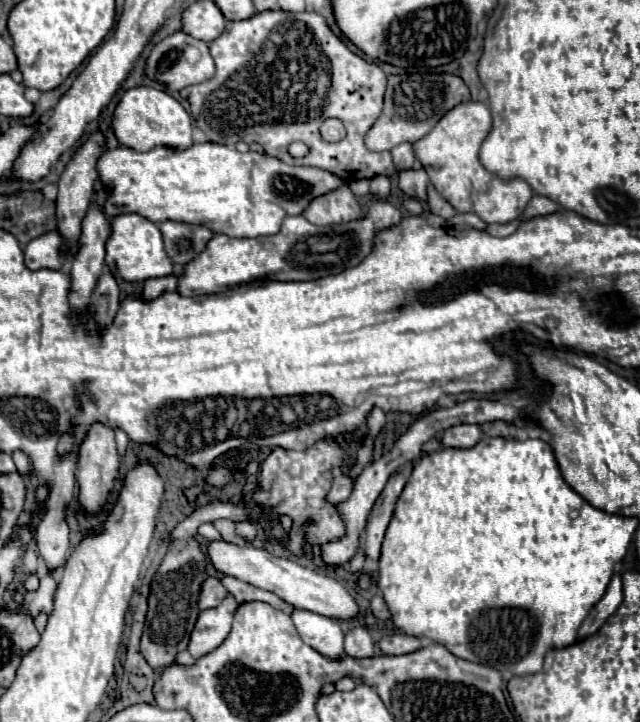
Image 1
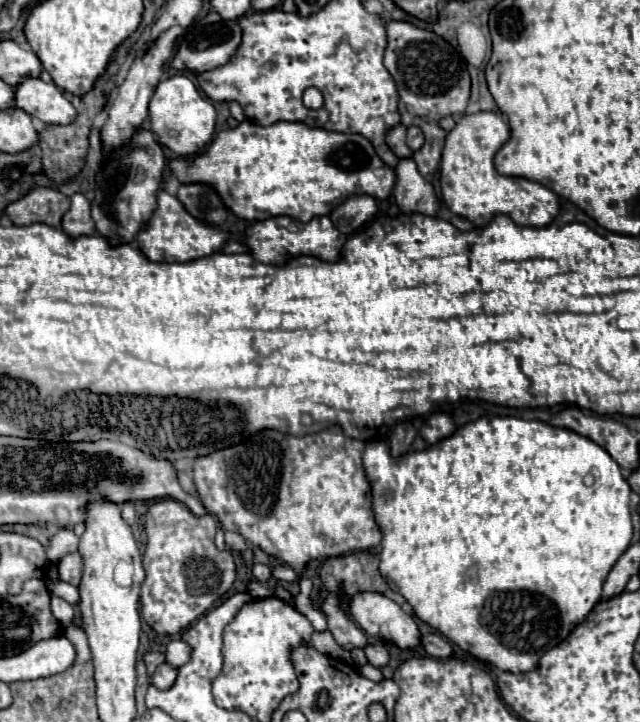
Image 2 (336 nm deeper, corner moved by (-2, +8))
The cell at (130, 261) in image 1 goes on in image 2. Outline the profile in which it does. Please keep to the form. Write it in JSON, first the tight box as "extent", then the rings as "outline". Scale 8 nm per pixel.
{"extent":[138,191,230,263],"outline":[[[166,191],[158,193],[158,209],[154,211],[152,219],[146,223],[146,227],[138,233],[138,247],[144,251],[144,255],[150,261],[166,261],[166,263],[184,263],[184,261],[194,261],[200,257],[206,257],[210,253],[220,251],[230,233],[216,227],[216,225],[206,225],[204,221],[198,221],[192,217],[184,205],[178,201],[178,197],[168,195]]]}

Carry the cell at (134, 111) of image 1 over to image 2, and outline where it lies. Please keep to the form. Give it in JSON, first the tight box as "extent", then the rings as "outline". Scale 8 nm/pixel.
{"extent":[150,75,216,155],"outline":[[[174,75],[156,87],[150,99],[150,129],[158,133],[160,143],[174,151],[176,155],[196,155],[202,153],[214,137],[216,129],[216,109],[206,99],[196,85],[186,75]]]}

